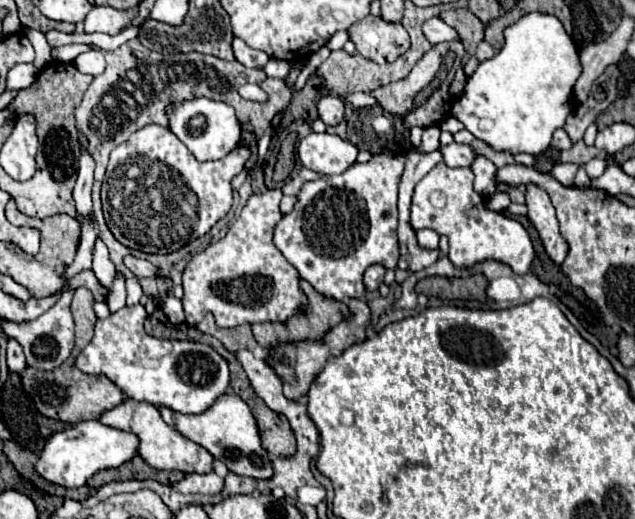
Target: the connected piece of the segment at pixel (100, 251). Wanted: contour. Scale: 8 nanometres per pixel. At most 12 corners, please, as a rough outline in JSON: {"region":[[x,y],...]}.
{"region":[[96,241],[92,271],[104,287],[112,285],[116,269],[108,249]]}

